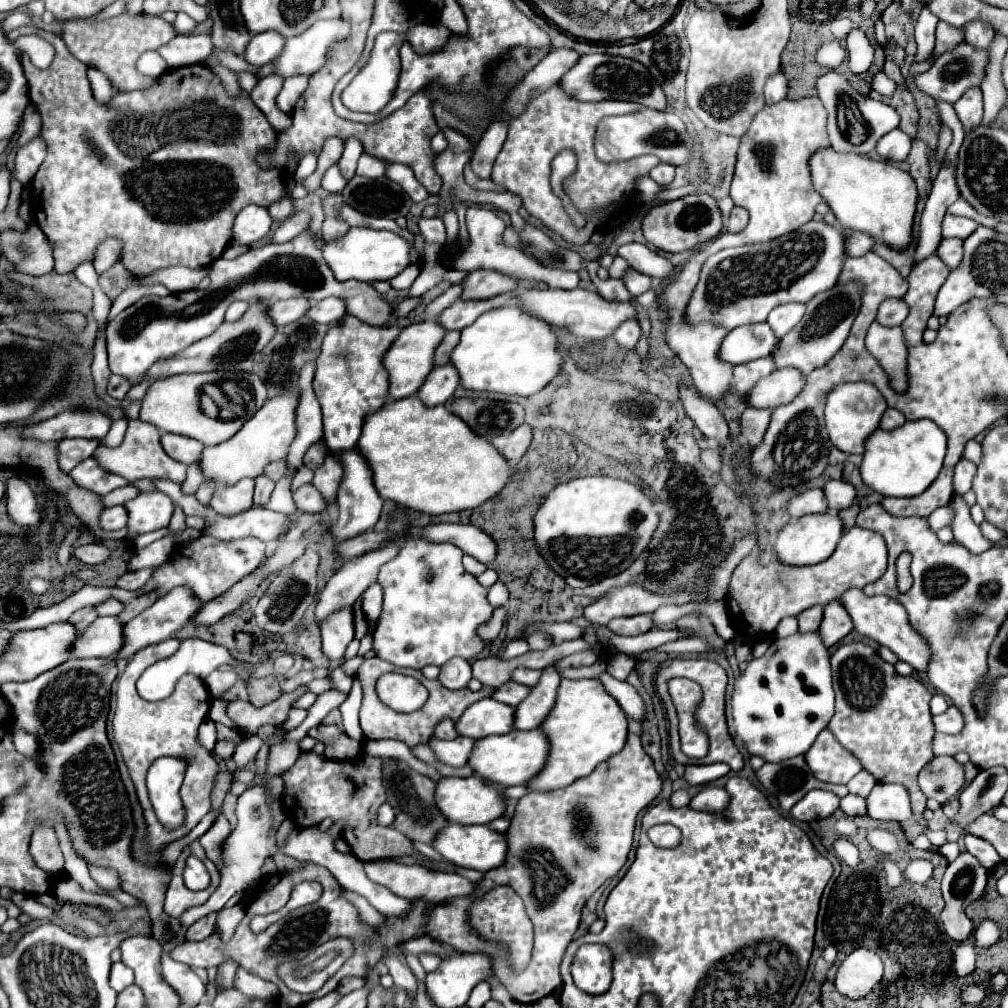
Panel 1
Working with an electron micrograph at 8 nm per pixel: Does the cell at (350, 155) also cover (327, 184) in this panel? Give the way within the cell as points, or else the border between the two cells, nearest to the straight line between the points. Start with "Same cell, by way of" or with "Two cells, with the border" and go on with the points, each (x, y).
Two cells, with the border (337, 163), (340, 167), (342, 175), (348, 181)

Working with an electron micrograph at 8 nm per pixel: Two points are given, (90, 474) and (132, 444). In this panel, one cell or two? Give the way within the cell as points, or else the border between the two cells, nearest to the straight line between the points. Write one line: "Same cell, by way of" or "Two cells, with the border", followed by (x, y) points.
Two cells, with the border (92, 457), (92, 459), (95, 460), (95, 462), (97, 462), (98, 467), (102, 468), (102, 471), (122, 476), (123, 478), (126, 478), (128, 481)

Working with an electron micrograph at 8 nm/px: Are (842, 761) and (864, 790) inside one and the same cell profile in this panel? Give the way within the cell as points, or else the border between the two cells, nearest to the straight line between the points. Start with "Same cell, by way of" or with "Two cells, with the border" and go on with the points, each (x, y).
Two cells, with the border (846, 785), (854, 776), (857, 776), (857, 774), (859, 774), (859, 772), (861, 772), (864, 769)

